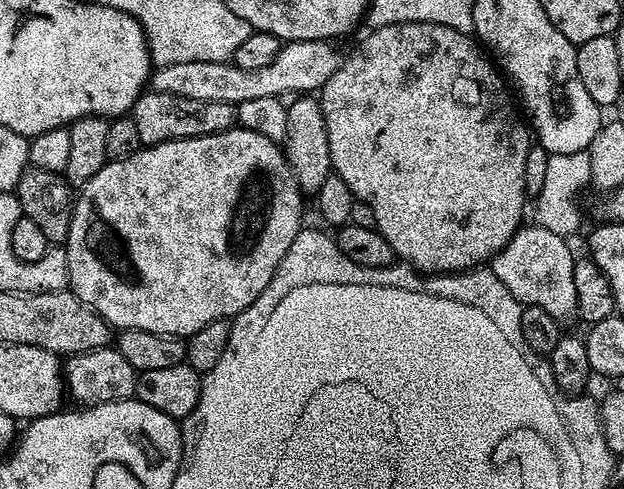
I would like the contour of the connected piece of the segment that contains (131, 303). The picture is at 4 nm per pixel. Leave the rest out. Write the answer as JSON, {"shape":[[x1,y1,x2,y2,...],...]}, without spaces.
{"shape":[[241,127,226,129,223,133,209,133,203,137,185,137,184,139,176,139,175,141,165,141,159,145,148,145,137,149,136,152,127,157,115,157,107,160,106,165,100,167,100,171,96,171,96,175,92,175,92,179,88,179,86,185,81,186,80,192,77,194,74,202,72,227,68,231,68,239,64,242,66,258,68,259,68,275,70,276,69,288,85,305,95,309,115,330,139,329,140,331,152,331,156,335,168,335,169,337,188,339,193,333,200,331,200,327,208,327,208,323,233,319,238,316,240,311,244,311,249,305,256,303,256,299,260,299,260,291,264,291,264,287,268,287,268,283,272,283,272,279,276,275,276,267,280,267,284,255,288,255,288,247,292,247,292,239,296,239,298,232,304,228,304,221,302,221,302,200,304,200,302,188,296,183,294,172,291,171,290,164,286,162,283,146,277,141,257,134,256,131]]}

